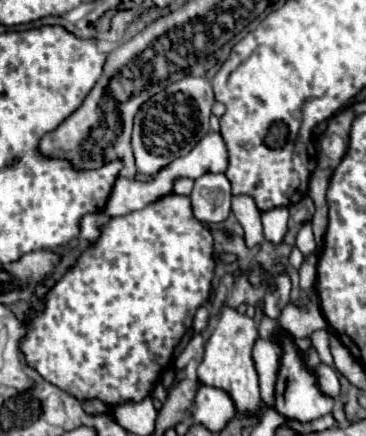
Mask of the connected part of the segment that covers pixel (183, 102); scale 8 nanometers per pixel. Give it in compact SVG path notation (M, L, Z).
M186 76L170 84L164 92L158 92L150 100L146 100L134 116L132 130L132 148L138 172L144 176L154 176L172 160L186 156L194 148L194 144L198 144L198 140L210 130L208 118L212 104L214 94L210 82L206 78L194 76Z

